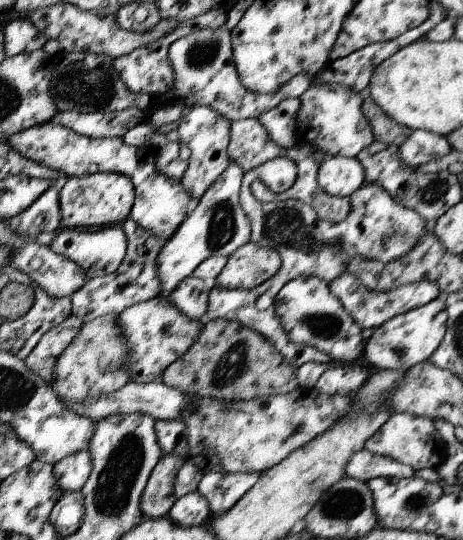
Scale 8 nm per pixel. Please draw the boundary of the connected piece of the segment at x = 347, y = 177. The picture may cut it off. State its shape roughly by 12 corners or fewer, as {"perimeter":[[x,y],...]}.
{"perimeter":[[325,156],[317,185],[350,198],[366,182],[354,157]]}

